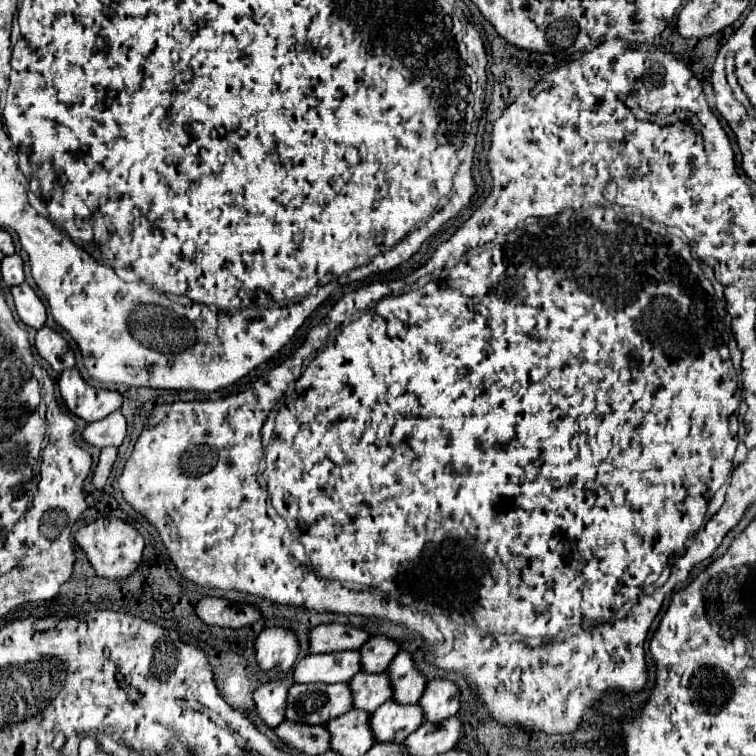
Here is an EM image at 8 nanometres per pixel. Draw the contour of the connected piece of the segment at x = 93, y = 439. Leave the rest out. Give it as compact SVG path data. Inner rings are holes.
M120 410L108 414L104 420L88 424L82 430L82 438L88 444L96 446L98 450L106 448L106 446L118 448L122 444L124 436L126 436L126 420L124 420L124 416L122 416Z

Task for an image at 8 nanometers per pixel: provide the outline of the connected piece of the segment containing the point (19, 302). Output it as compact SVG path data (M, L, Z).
M24 282L20 286L12 286L12 296L14 296L14 304L20 320L26 326L32 326L36 330L42 328L46 322L46 308L42 300L36 296L36 292Z

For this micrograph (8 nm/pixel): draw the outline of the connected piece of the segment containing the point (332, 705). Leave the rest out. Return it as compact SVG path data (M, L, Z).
M292 684L284 718L298 724L326 724L350 708L348 684Z

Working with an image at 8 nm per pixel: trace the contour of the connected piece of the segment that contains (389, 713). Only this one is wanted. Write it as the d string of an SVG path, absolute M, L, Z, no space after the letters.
M388 700L376 712L370 714L370 728L376 742L398 742L402 744L420 724L424 722L422 708L414 706L398 706Z

